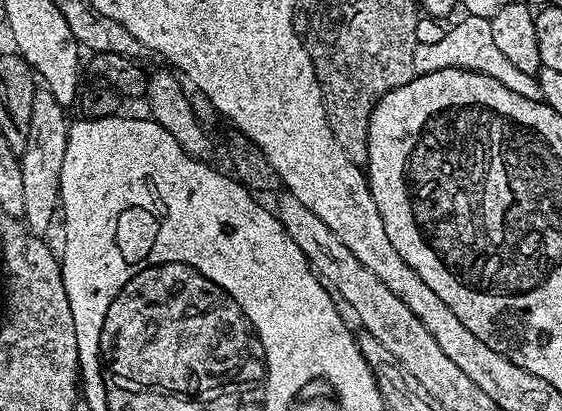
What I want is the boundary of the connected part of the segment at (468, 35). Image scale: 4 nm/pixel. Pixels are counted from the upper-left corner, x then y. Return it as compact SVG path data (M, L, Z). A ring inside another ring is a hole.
M466 19L466 24L458 28L450 27L439 42L423 42L415 46L414 73L434 72L435 70L447 70L448 68L471 68L479 74L487 74L487 78L495 78L495 82L503 82L507 90L515 90L515 94L523 94L523 98L541 100L539 82L534 74L523 74L518 70L495 43L495 37L491 35L491 19Z

